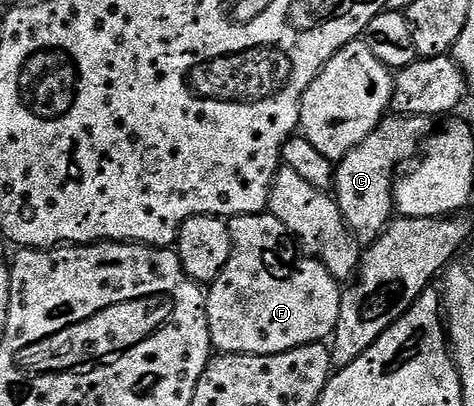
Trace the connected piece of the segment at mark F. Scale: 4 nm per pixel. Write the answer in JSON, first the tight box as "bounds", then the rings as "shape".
{"bounds":[206,212,341,354],"shape":[[[270,212],[243,214],[228,222],[232,255],[206,290],[212,345],[222,354],[281,354],[299,346],[331,339],[338,324],[341,283],[315,257],[302,252],[286,224]]]}

